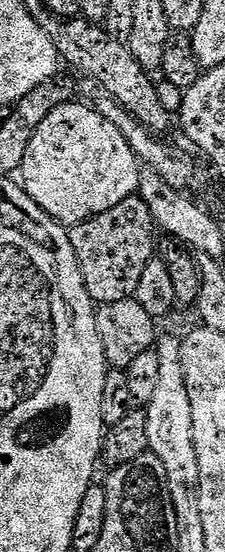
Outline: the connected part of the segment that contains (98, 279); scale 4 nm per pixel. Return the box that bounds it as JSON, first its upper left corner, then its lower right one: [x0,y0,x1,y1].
[69,194,157,305]

